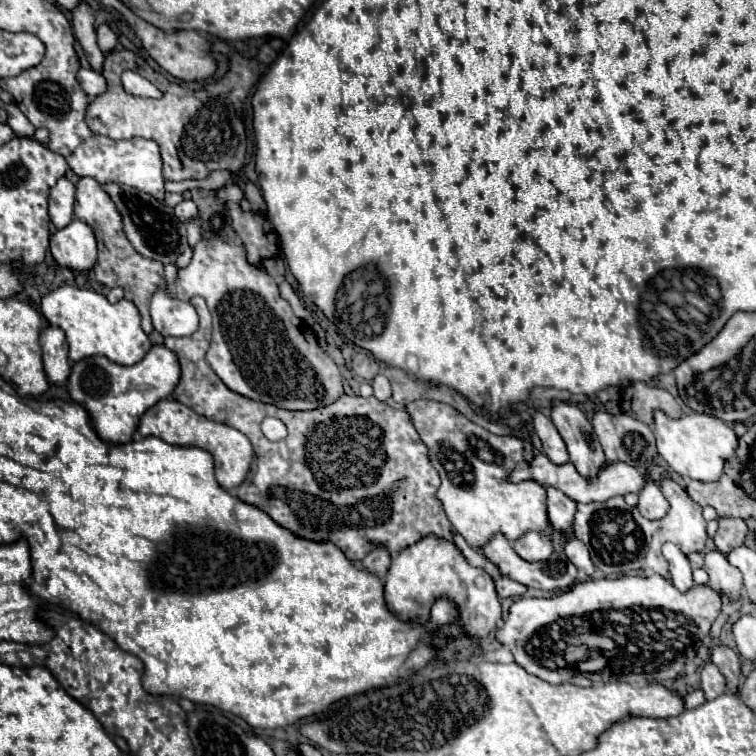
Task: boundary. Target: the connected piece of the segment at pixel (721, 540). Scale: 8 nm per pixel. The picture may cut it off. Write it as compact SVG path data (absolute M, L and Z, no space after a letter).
M720 519L720 527L714 535L716 549L720 553L728 553L730 549L742 545L744 539L748 537L748 533L750 533L750 529L744 519Z

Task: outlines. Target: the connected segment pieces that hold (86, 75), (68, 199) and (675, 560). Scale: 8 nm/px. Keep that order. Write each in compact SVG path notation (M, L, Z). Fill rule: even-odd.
M90 67L78 71L78 83L82 85L82 89L86 91L86 95L90 99L94 99L94 97L98 97L98 95L102 95L106 91L106 79L104 79L104 75L98 73L98 71L94 71L94 69L90 69Z
M66 177L58 179L58 183L50 189L48 213L58 229L66 227L66 223L70 223L74 217L74 195L76 195L76 185Z
M666 543L662 547L662 553L664 553L666 561L670 563L670 577L672 577L672 583L676 585L676 589L688 591L694 585L692 567L688 563L688 557L682 555L682 551L678 551L678 547L674 543Z

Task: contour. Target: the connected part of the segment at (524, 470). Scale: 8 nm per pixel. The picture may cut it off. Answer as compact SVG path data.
M544 453L536 455L532 459L530 465L526 463L518 463L516 469L512 471L512 481L518 483L518 481L524 481L524 479L534 479L538 481L540 485L548 487L556 487L560 489L562 493L566 493L570 499L574 499L576 503L590 503L590 501L606 501L606 499L612 499L616 495L628 495L628 493L640 493L642 487L646 483L656 483L656 485L662 485L666 479L668 479L668 471L660 465L660 463L652 463L650 467L646 467L646 471L640 471L638 467L634 465L628 465L628 463L622 463L622 461L616 461L616 463L606 463L606 471L598 471L598 479L582 479L582 475L578 475L576 467L568 461L564 465L556 465L552 463Z

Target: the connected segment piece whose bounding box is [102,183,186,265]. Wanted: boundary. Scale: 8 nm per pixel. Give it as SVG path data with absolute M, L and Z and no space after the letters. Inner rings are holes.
M108 183L108 185L102 185L102 187L110 195L110 199L116 203L116 207L120 209L122 219L124 219L124 231L126 231L126 237L130 239L132 247L140 255L158 259L164 265L176 261L176 257L186 247L186 227L176 217L174 209L168 207L166 203L154 199L152 195L146 195L146 193L138 191L138 189L134 189L134 187L116 185L116 183Z

